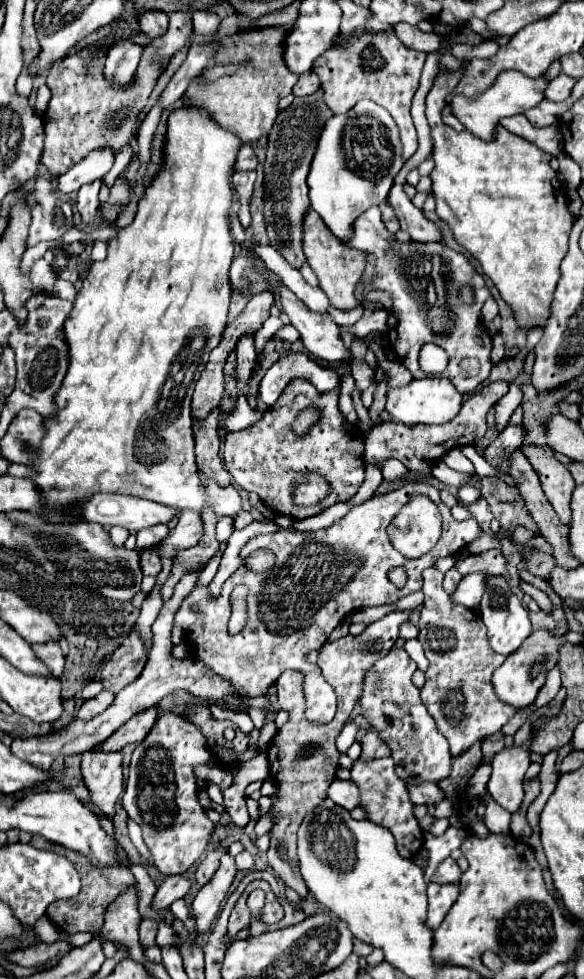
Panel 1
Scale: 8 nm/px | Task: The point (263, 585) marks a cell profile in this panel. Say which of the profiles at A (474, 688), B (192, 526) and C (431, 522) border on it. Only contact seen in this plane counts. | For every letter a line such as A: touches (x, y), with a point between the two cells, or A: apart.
A: touches (422, 576)
B: apart
C: touches (398, 513)

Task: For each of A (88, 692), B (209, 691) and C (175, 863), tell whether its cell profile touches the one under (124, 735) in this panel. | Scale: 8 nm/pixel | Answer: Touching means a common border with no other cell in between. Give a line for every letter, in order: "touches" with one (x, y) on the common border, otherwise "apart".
A: apart
B: touches (124, 723)
C: touches (152, 726)

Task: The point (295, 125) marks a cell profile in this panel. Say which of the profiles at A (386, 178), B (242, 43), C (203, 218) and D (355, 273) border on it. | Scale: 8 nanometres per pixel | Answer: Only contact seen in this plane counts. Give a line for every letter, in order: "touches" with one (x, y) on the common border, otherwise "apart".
A: touches (312, 160)
B: touches (274, 122)
C: apart
D: touches (303, 235)

